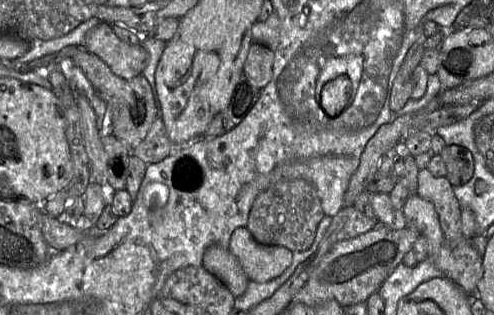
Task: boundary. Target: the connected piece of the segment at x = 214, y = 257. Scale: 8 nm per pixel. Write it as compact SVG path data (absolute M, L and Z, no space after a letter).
M217 244L208 246L203 254L202 266L221 280L234 298L246 291L249 279L238 259L228 249Z

